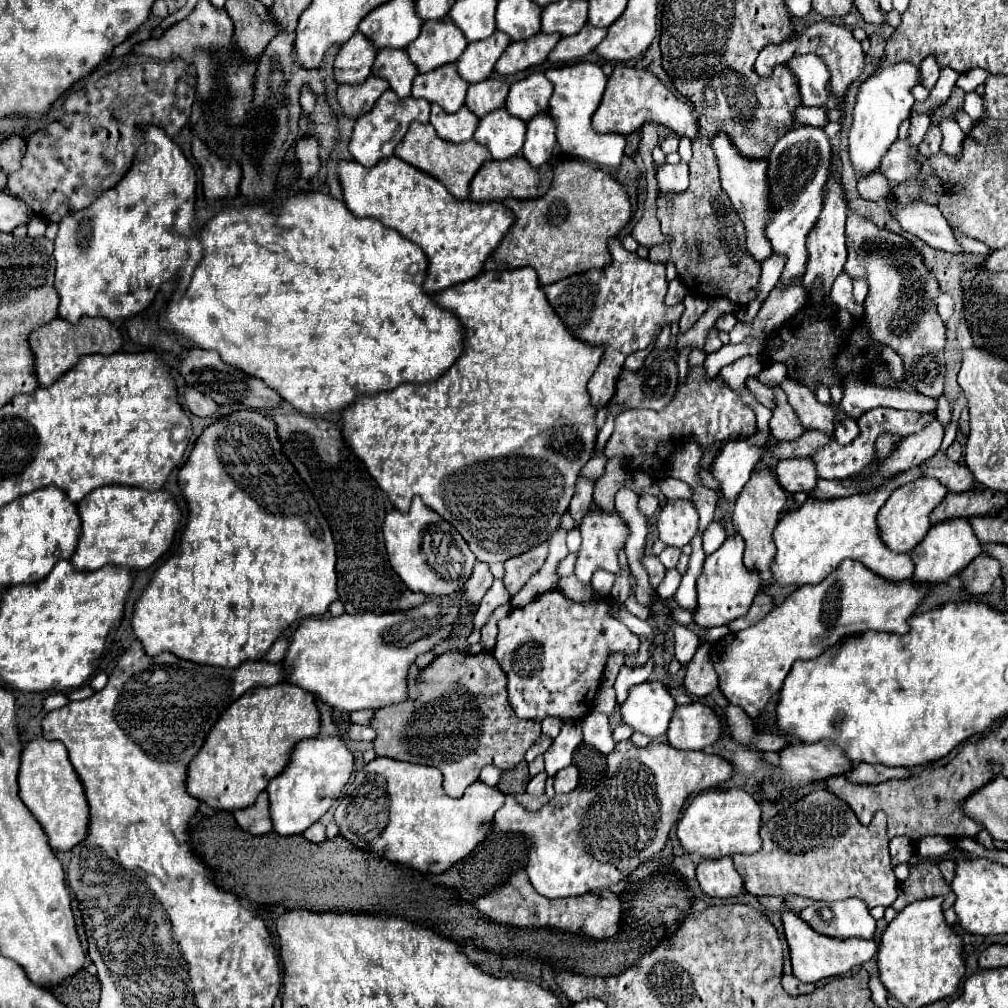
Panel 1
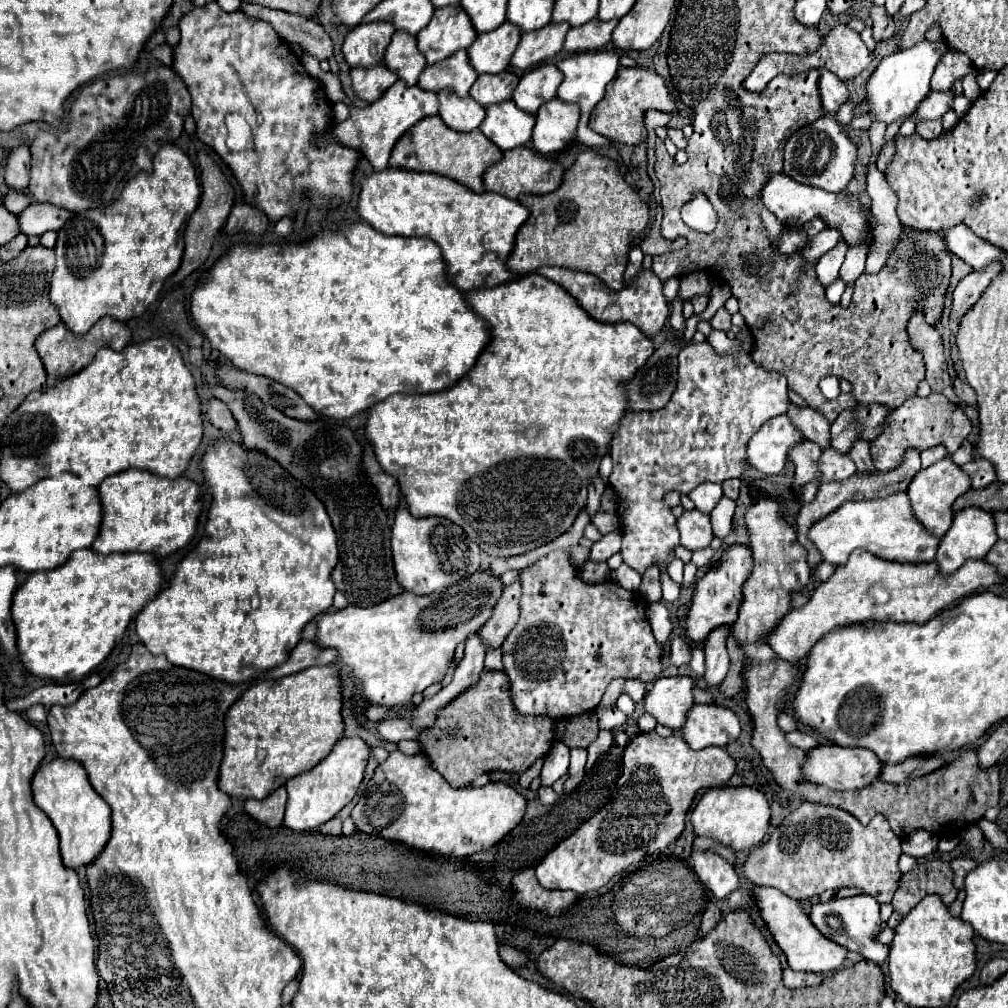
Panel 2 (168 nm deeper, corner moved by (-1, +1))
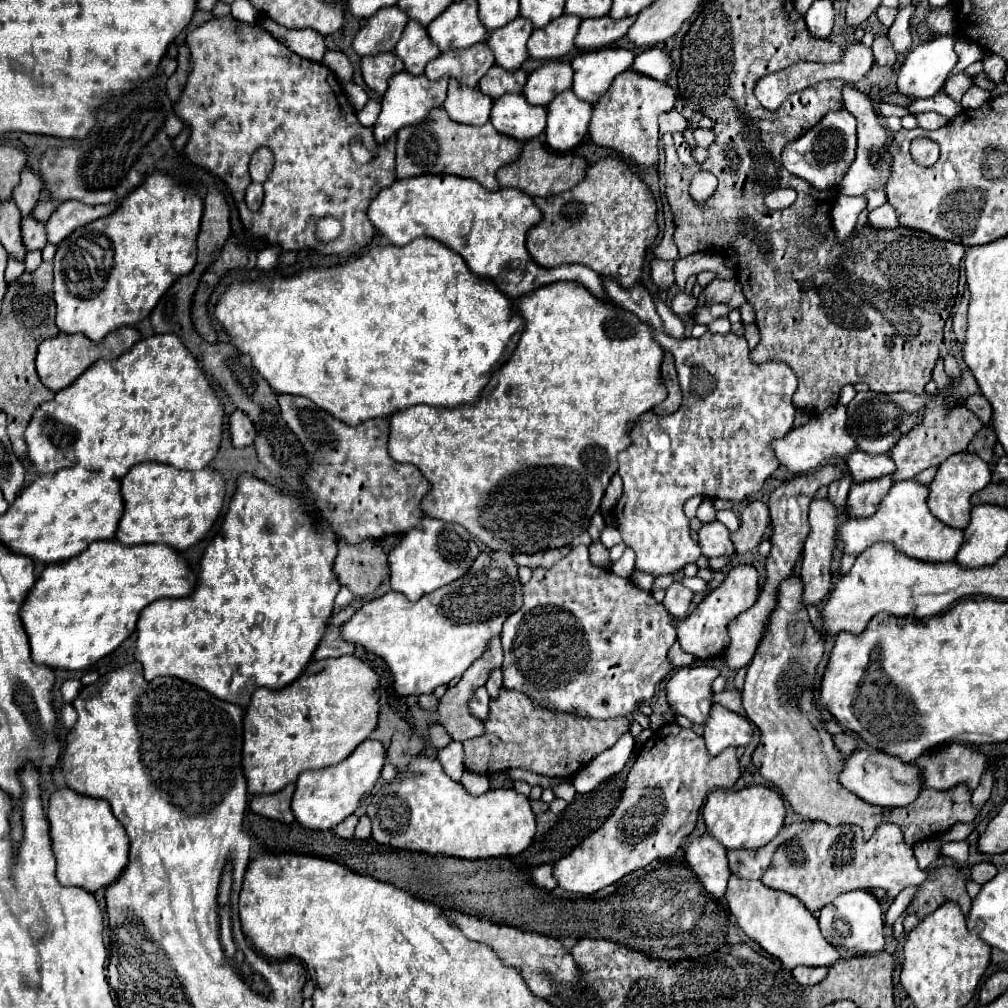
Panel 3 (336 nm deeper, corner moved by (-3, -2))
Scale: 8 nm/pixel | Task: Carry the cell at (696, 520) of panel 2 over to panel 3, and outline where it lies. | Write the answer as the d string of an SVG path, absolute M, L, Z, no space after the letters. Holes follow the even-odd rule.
M712 521L702 525L700 533L700 549L704 557L732 557L736 553L732 541L730 541L730 531L720 525L720 521Z

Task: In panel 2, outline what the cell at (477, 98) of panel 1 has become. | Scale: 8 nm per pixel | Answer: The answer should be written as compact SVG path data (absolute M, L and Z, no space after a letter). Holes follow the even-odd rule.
M500 72L500 74L480 74L478 80L470 88L470 96L482 106L488 108L492 104L504 102L512 98L512 92L518 84L518 76L514 72Z

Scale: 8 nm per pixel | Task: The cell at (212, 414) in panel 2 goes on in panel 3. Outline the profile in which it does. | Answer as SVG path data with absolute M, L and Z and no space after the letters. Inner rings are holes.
M234 411L234 413L230 415L230 435L232 435L234 447L248 447L248 445L254 445L256 427L254 427L254 423L248 419L246 413Z

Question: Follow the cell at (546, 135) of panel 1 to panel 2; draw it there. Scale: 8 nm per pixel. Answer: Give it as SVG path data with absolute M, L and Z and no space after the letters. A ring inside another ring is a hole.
M548 100L536 114L536 126L532 132L532 146L540 154L560 152L574 140L574 128L578 124L578 106Z

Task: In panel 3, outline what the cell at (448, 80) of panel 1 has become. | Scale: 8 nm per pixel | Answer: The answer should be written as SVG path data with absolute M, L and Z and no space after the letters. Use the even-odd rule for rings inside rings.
M480 41L468 49L450 49L446 53L440 53L426 65L426 75L432 81L444 75L460 77L464 85L476 87L492 65L494 65L494 53L486 41Z

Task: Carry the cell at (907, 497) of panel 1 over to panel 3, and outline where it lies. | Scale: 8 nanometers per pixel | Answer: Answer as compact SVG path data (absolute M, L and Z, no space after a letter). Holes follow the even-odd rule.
M956 453L952 457L948 457L940 467L938 473L934 477L934 481L930 483L930 499L928 499L928 507L932 511L934 517L938 517L940 521L944 521L950 527L956 529L966 529L970 523L970 497L984 489L990 483L992 477L992 469L986 461L982 461L976 453Z

